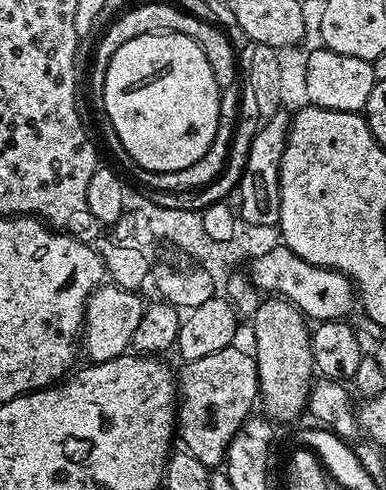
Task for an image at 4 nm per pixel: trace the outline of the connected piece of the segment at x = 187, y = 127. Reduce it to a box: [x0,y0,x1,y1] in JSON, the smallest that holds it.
[100,31,223,171]

